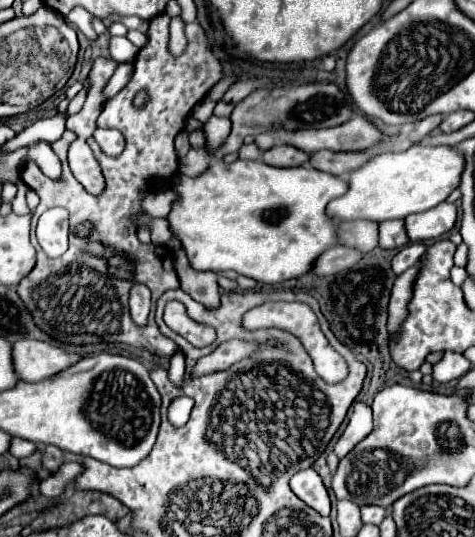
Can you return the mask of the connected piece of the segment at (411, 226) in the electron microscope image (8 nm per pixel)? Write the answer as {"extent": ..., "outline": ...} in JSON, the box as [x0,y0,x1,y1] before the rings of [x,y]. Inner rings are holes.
{"extent":[406,202,458,242],"outline":[[[442,202],[434,206],[432,210],[412,214],[406,218],[406,230],[412,242],[422,242],[422,240],[432,240],[432,238],[442,238],[446,236],[458,218],[458,210],[450,202]]]}

